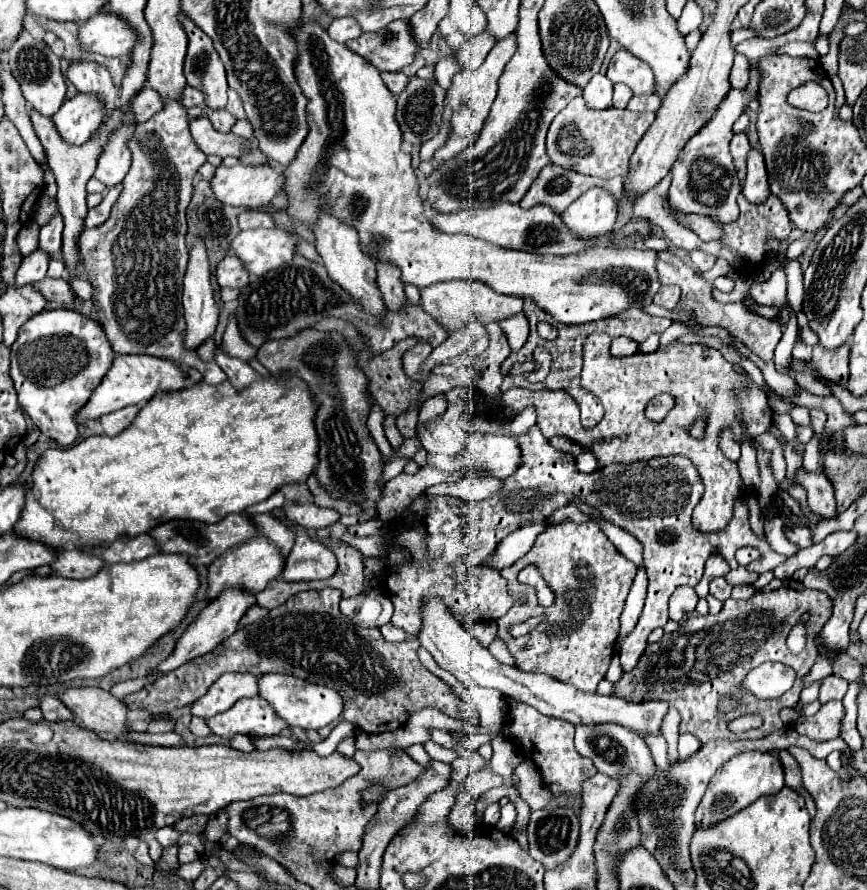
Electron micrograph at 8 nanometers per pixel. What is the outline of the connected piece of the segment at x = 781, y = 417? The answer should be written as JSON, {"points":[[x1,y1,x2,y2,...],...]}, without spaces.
{"points":[[773,412,772,422,776,425,787,441,796,441,796,427,792,418,787,413]]}

